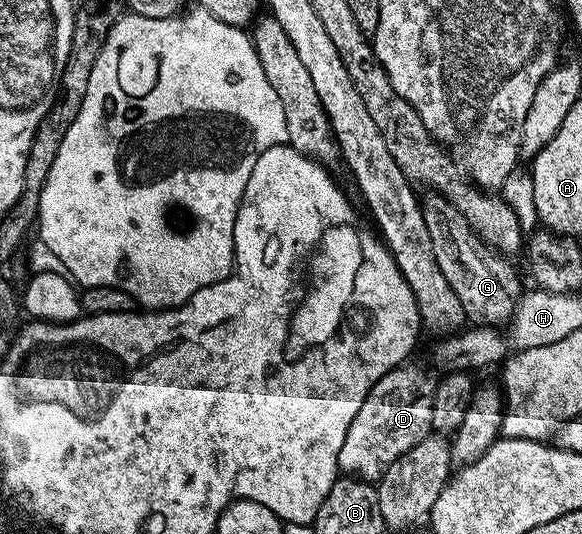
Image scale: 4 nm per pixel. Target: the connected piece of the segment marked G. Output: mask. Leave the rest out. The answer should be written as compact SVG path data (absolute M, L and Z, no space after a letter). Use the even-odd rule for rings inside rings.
M430 193L427 199L421 200L422 216L428 225L428 233L432 233L432 245L436 249L436 261L440 264L440 270L444 272L444 278L448 285L452 285L452 293L460 297L460 305L464 309L467 320L474 325L501 325L511 318L518 303L518 298L524 291L524 286L507 256L497 252L488 246L482 238L468 225L466 218L460 214L443 195Z

